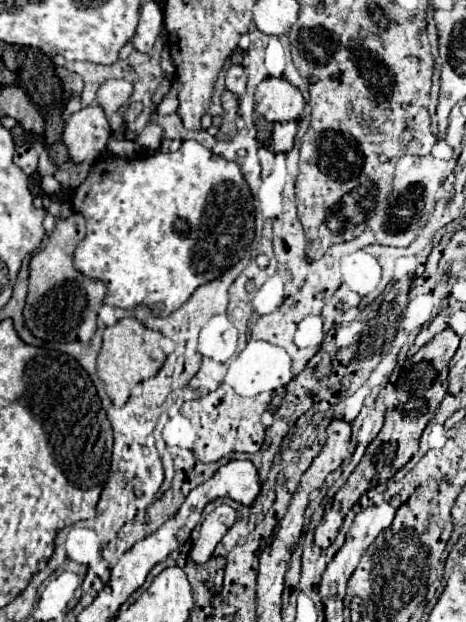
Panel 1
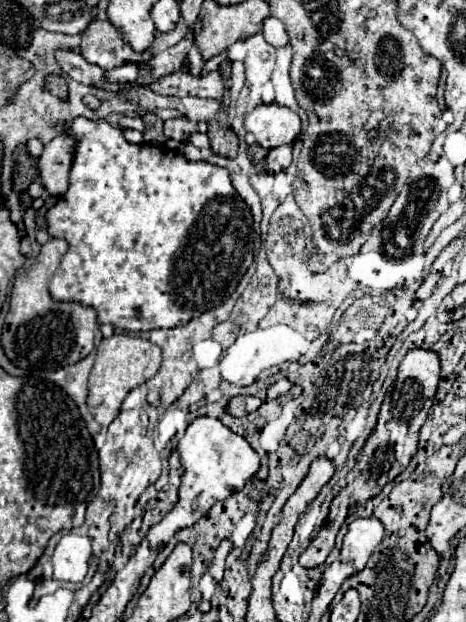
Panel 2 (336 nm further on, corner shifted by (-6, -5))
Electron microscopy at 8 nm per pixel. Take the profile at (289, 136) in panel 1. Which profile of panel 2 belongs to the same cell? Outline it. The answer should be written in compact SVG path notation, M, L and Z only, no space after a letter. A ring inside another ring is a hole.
M279 145L275 149L271 149L265 157L265 165L269 173L279 173L285 171L291 165L291 145Z

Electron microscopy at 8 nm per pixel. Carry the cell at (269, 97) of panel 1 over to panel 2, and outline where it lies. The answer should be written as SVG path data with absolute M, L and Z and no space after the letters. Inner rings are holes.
M277 103L259 105L245 117L245 131L253 133L257 143L265 149L273 149L295 141L299 135L299 117Z

